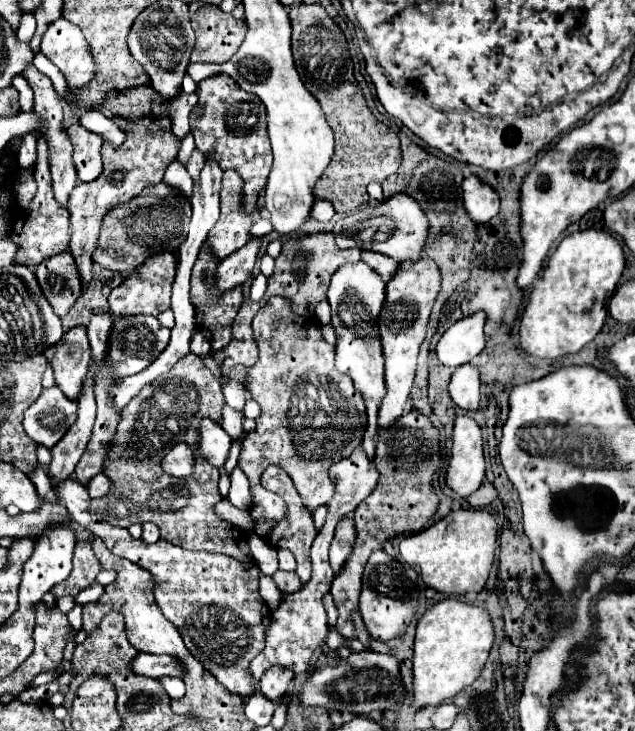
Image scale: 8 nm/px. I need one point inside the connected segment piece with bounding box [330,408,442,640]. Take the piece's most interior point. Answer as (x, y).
(407, 456)

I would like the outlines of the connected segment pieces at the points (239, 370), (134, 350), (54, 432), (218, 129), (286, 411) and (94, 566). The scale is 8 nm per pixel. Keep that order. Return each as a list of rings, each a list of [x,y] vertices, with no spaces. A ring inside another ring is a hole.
[[[236,366],[234,372],[230,374],[230,382],[224,386],[226,404],[228,404],[232,410],[238,410],[238,412],[242,412],[242,406],[246,404],[246,398],[248,398],[248,392],[242,388],[244,374],[246,374],[246,370],[244,370],[242,366]]]
[[[140,314],[140,316],[114,318],[112,336],[110,336],[110,360],[116,364],[122,376],[138,374],[162,354],[162,350],[168,346],[168,340],[170,340],[170,328],[164,328],[154,316]]]
[[[56,386],[42,390],[42,394],[24,412],[26,434],[48,448],[52,448],[66,430],[76,422],[76,402],[68,400]]]
[[[212,76],[198,82],[196,96],[198,104],[190,112],[190,128],[196,138],[196,148],[206,158],[214,154],[214,160],[223,171],[232,168],[242,176],[242,180],[252,188],[252,200],[246,200],[244,208],[252,212],[258,206],[258,196],[266,186],[272,166],[270,138],[266,132],[266,110],[260,98],[244,92],[230,76]]]
[[[270,298],[254,316],[252,320],[252,330],[254,330],[254,340],[258,344],[260,350],[260,360],[254,364],[254,368],[248,374],[248,392],[250,396],[262,406],[262,414],[256,420],[256,430],[252,434],[248,434],[242,442],[242,452],[240,452],[240,460],[238,466],[244,470],[244,474],[250,480],[250,494],[252,494],[252,506],[250,506],[250,516],[256,520],[254,524],[254,532],[260,538],[270,538],[272,528],[278,524],[278,520],[282,520],[284,516],[284,508],[286,502],[268,492],[260,482],[262,470],[268,464],[276,464],[282,466],[288,474],[292,474],[294,486],[298,490],[298,494],[302,496],[306,508],[310,512],[314,512],[318,506],[328,504],[330,498],[334,496],[334,482],[330,482],[328,470],[336,460],[342,460],[346,456],[350,456],[350,452],[354,448],[358,448],[362,444],[362,434],[364,434],[364,426],[350,426],[348,420],[356,420],[354,416],[360,414],[358,420],[366,420],[366,408],[362,402],[362,396],[358,394],[358,390],[352,386],[352,380],[338,372],[334,366],[334,346],[330,346],[324,338],[322,338],[322,324],[316,320],[306,320],[300,318],[292,312],[290,308],[290,300],[288,298]],[[298,418],[308,420],[308,426],[294,426]]]
[[[82,540],[74,548],[74,568],[72,568],[70,578],[66,578],[66,582],[54,586],[52,594],[56,598],[66,596],[66,594],[76,596],[78,592],[82,592],[84,588],[88,588],[94,582],[94,578],[98,576],[100,570],[102,570],[102,566],[92,552],[90,540]]]

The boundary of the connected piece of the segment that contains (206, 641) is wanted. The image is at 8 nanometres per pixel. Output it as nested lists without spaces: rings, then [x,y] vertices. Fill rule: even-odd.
[[[74,478],[58,482],[56,494],[60,504],[68,508],[74,522],[100,536],[106,548],[146,568],[154,580],[154,596],[162,614],[178,628],[186,648],[200,664],[218,678],[222,686],[244,698],[254,694],[254,678],[250,678],[248,664],[264,650],[266,630],[270,626],[270,608],[258,592],[258,566],[254,562],[240,562],[224,554],[192,552],[172,546],[166,540],[146,544],[136,540],[128,530],[110,526],[90,506],[88,490]]]

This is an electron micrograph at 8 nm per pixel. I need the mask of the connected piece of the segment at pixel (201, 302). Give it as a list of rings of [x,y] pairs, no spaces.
[[[198,268],[192,270],[190,300],[196,306],[196,326],[202,334],[206,328],[206,338],[212,342],[212,348],[220,350],[230,342],[230,328],[244,300],[242,286],[234,286],[224,294],[210,294],[204,300],[202,276],[204,274],[198,272]]]

